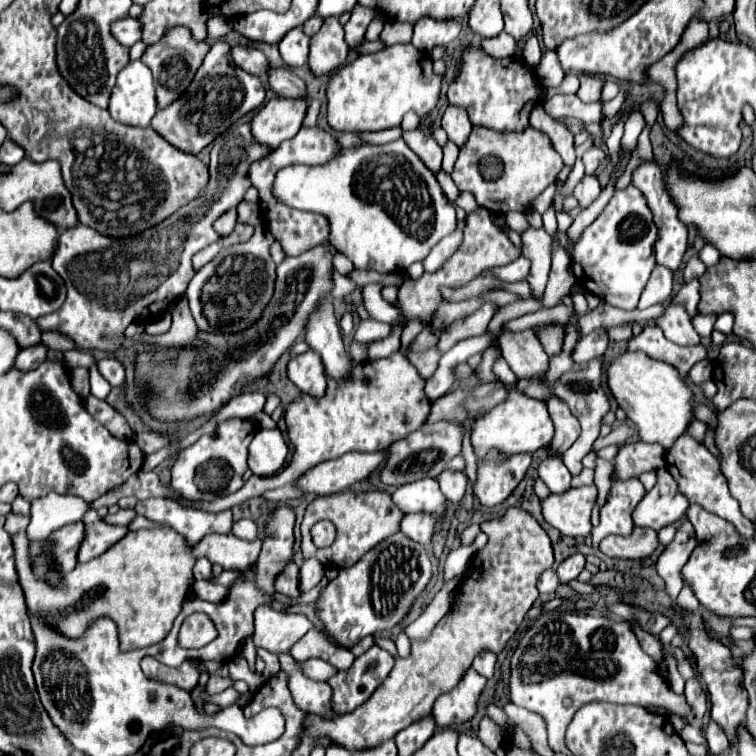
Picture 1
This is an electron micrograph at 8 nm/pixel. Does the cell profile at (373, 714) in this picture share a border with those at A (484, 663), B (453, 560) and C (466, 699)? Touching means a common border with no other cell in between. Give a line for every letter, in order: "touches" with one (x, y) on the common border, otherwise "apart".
A: touches (480, 653)
B: touches (480, 551)
C: touches (449, 690)

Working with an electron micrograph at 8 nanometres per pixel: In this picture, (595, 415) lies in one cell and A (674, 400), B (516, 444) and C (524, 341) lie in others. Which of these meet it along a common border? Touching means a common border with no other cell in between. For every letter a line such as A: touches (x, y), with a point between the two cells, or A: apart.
A: touches (606, 381)
B: touches (528, 395)
C: touches (538, 373)

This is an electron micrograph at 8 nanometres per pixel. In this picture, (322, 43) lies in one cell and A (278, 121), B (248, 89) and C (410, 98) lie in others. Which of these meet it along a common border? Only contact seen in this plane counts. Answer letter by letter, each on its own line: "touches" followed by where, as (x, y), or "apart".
A: apart
B: apart
C: touches (337, 68)

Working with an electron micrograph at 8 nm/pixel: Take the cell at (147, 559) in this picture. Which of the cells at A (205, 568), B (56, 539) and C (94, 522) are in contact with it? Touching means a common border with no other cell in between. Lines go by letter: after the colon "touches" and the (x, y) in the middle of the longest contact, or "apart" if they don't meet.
A: touches (195, 562)
B: touches (32, 571)
C: touches (104, 551)

